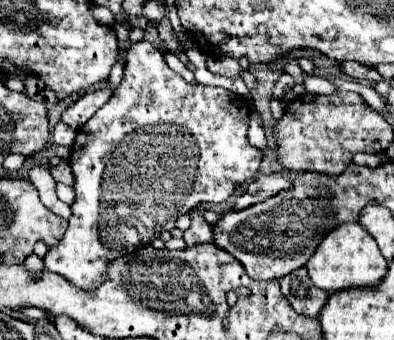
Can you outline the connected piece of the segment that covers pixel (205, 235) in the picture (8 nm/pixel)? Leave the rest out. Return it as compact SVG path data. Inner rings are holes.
M196 210L190 214L192 218L192 224L190 228L184 232L184 240L186 240L186 246L196 246L196 244L202 244L202 242L212 242L212 226L202 218L202 214L196 214Z

